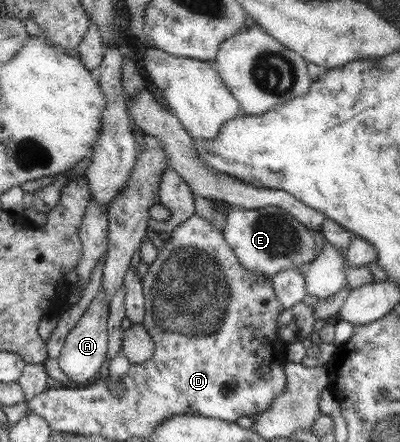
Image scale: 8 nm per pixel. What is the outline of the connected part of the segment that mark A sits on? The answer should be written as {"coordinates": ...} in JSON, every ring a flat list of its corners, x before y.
{"coordinates":[[103,285,93,299,91,307,87,309,85,316,78,321,78,324,64,341,64,348,58,357,60,369,67,375,69,380,76,383,85,383,99,375,103,363,108,359,108,343,110,333,108,328,110,317,110,305,107,301,107,293,103,291]]}

